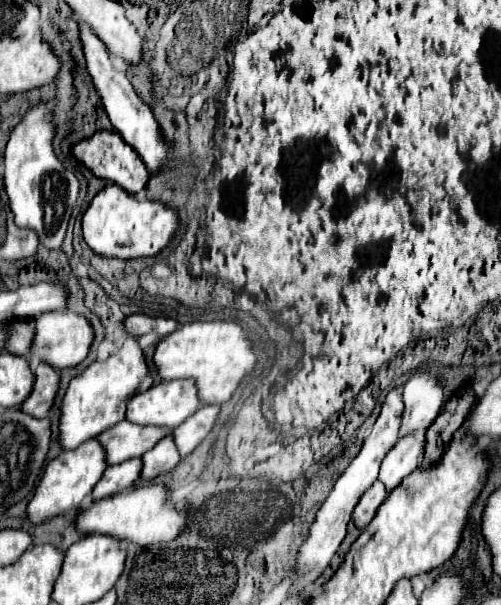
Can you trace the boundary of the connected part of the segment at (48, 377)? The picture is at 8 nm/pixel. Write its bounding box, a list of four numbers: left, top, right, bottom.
[17,362,59,418]

